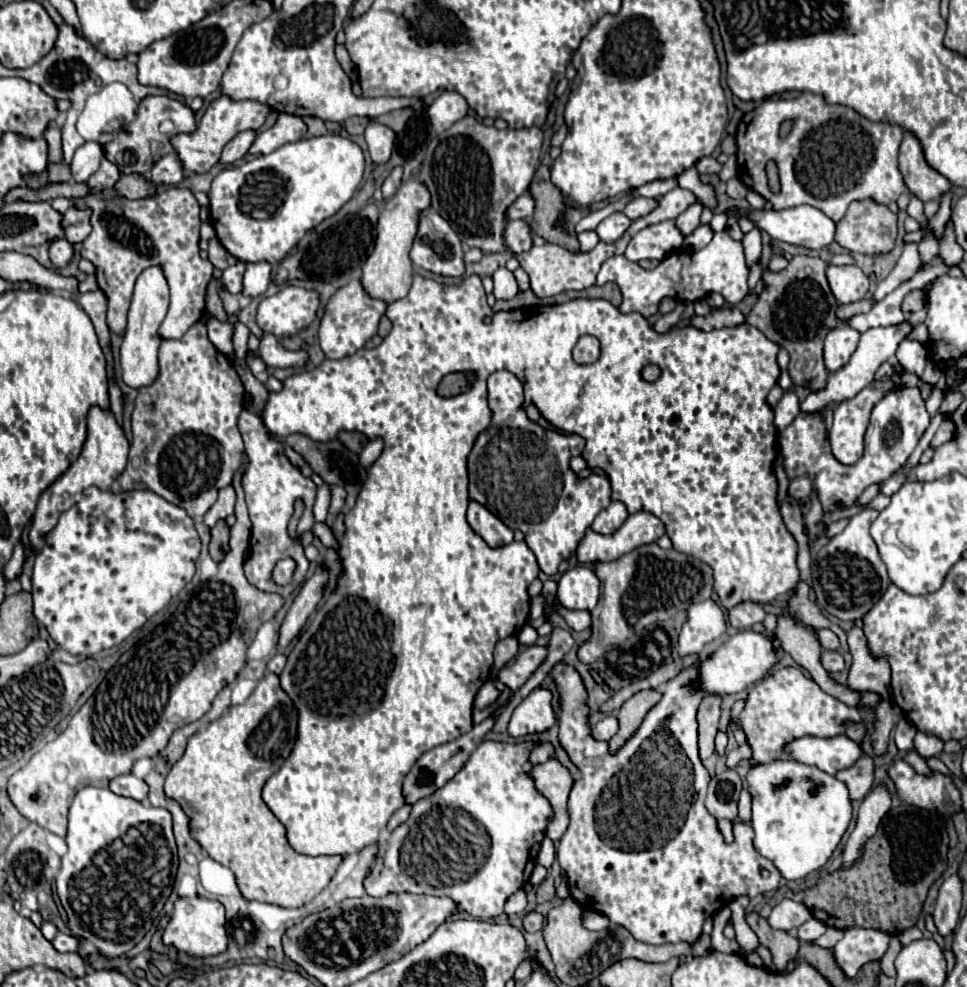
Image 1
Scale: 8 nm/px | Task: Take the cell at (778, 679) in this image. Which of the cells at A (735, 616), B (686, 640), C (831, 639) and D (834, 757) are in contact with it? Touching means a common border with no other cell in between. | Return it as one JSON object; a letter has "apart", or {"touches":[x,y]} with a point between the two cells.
{"A":"apart","B":"apart","C":"apart","D":{"touches":[809,735]}}

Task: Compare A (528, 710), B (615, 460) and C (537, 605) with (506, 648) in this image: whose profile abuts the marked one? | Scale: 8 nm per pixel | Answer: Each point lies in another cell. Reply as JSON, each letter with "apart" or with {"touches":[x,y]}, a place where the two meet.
{"A":"apart","B":{"touches":[493,651]},"C":"apart"}

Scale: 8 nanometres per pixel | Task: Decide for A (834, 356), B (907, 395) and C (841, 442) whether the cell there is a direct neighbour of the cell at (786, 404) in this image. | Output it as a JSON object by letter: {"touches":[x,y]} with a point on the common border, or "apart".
{"A":"apart","B":{"touches":[790,423]},"C":"apart"}

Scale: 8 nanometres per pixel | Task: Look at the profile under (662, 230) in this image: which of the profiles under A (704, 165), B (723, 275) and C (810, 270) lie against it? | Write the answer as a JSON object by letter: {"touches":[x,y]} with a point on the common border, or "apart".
{"A":"apart","B":{"touches":[631,260]},"C":"apart"}

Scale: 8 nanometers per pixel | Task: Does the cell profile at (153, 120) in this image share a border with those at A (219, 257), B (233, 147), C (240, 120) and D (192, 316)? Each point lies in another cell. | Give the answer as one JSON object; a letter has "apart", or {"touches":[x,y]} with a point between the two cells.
{"A":"apart","B":"apart","C":{"touches":[179,134]},"D":{"touches":[112,163]}}

